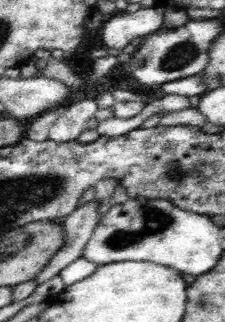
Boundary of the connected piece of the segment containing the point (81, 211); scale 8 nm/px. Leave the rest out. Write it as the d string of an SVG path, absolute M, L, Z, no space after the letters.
M92 200L87 204L77 206L74 211L64 219L62 225L66 230L66 243L64 247L58 249L58 253L49 259L48 263L40 270L40 273L34 277L39 286L44 281L52 279L70 265L73 261L81 257L83 248L88 239L92 236L96 225L97 219L97 201Z

